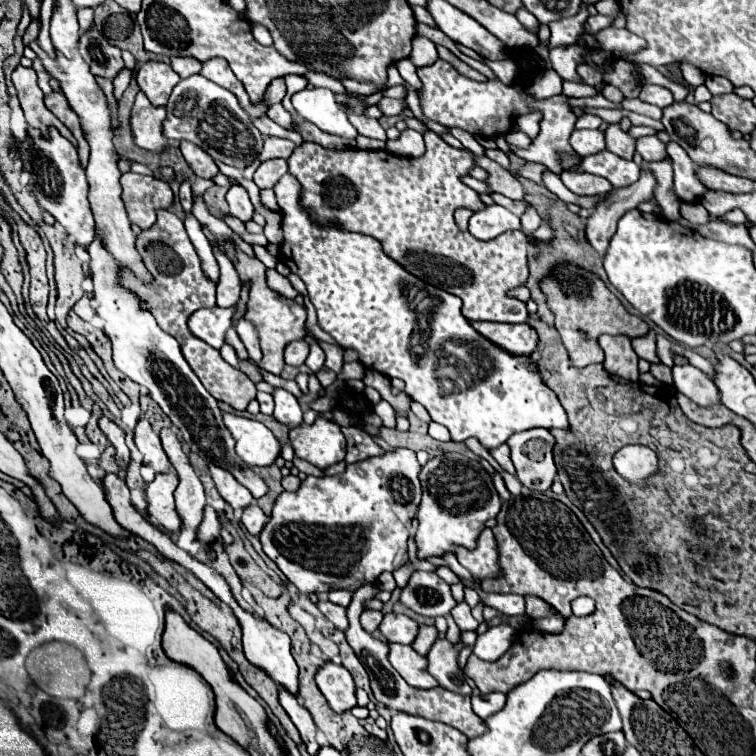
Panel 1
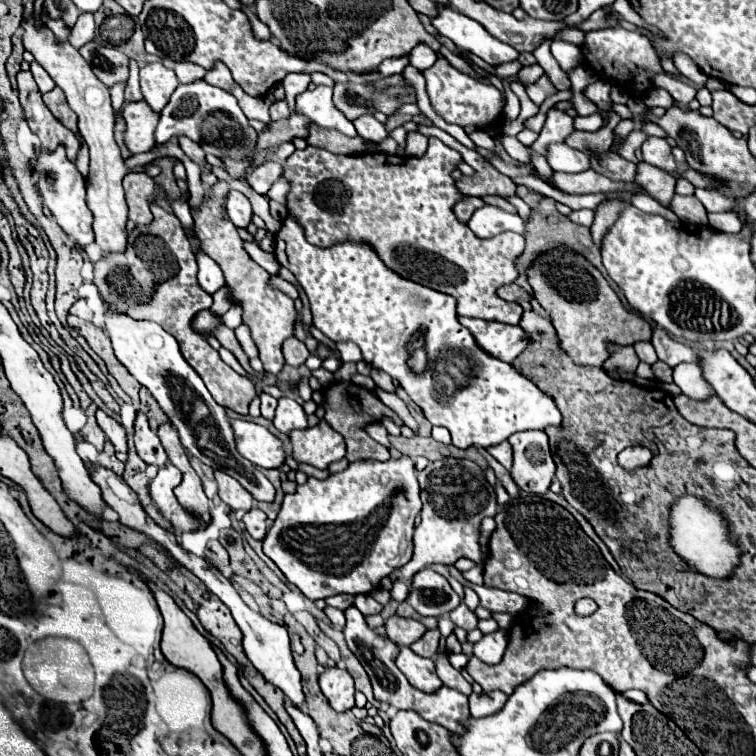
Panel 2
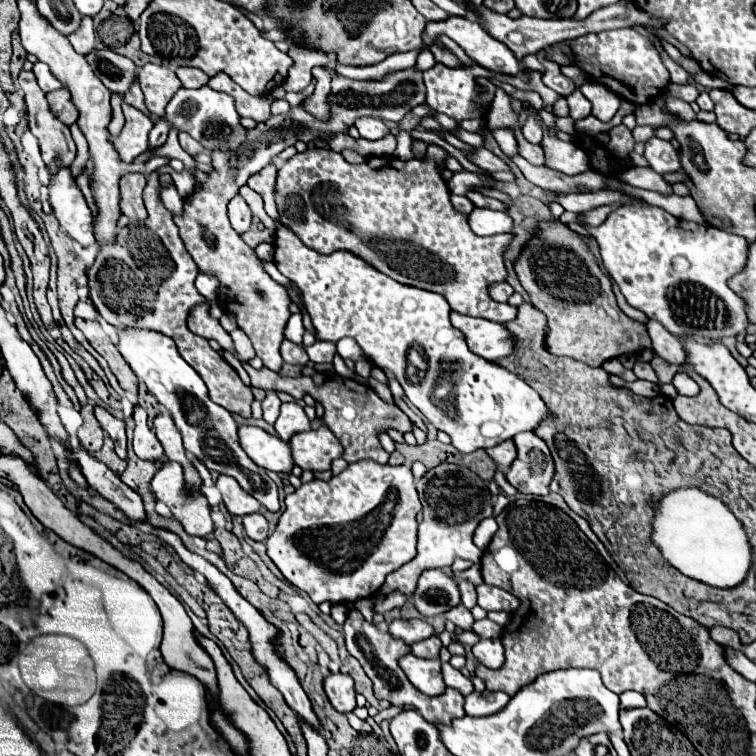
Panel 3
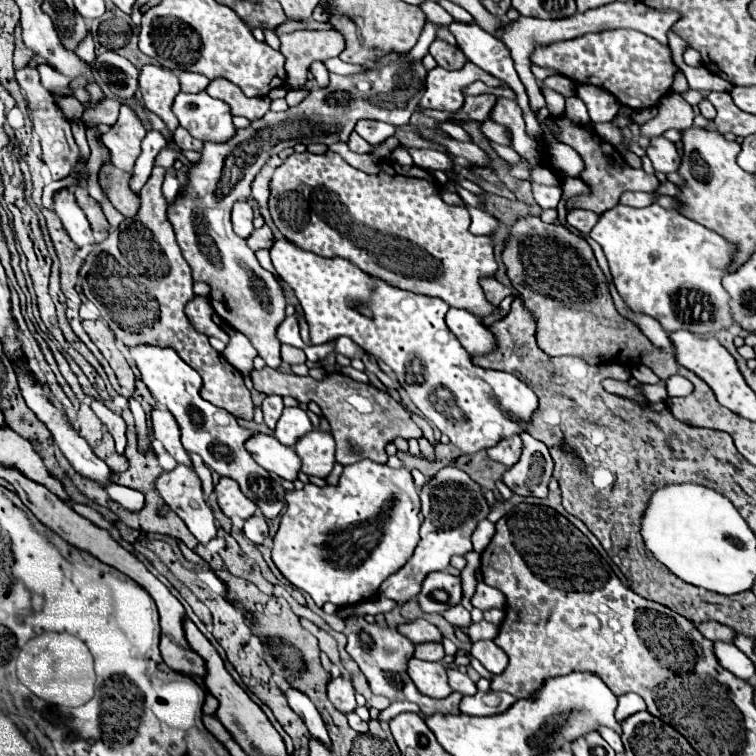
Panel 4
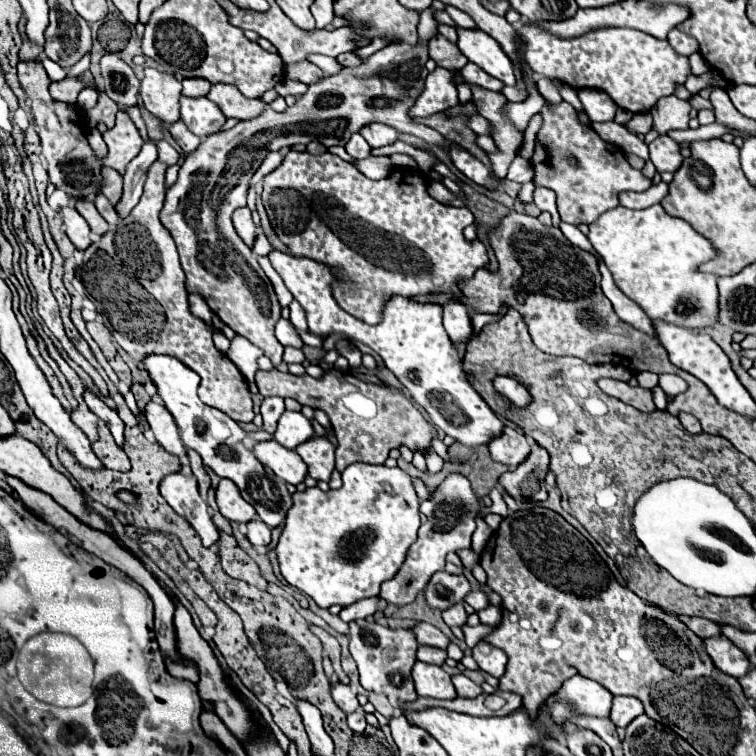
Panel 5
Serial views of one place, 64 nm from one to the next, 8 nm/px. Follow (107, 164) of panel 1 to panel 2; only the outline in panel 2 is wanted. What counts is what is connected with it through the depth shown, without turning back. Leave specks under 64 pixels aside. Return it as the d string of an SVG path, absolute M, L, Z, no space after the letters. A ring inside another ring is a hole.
M34 14L24 18L20 28L24 30L24 34L22 34L24 48L52 76L52 80L64 90L70 108L78 114L78 130L90 148L90 174L88 174L86 190L88 190L88 206L94 214L96 244L104 252L122 252L128 244L126 228L124 228L124 224L128 220L128 210L126 210L126 202L124 202L122 178L130 170L146 172L146 168L144 166L128 168L124 164L120 148L114 140L114 112L110 106L110 90L94 76L90 64L80 56L80 52L76 48L72 48L70 42L58 44L58 40L54 40L54 32L50 32L44 24L36 26Z

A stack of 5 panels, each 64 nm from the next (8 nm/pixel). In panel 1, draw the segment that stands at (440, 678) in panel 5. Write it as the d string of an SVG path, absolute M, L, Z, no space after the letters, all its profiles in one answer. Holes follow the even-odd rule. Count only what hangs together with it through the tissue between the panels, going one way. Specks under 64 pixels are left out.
M390 644L390 662L410 686L422 690L430 690L438 686L438 682L430 676L430 672L426 672L426 658L414 652L412 646Z

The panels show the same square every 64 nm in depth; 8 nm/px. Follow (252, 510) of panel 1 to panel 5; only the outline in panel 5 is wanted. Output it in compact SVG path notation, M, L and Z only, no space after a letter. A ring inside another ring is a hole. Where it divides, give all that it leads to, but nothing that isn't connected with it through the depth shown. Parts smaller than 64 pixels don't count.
M262 520L248 522L248 540L252 542L252 546L268 546L272 540L270 528L262 524Z

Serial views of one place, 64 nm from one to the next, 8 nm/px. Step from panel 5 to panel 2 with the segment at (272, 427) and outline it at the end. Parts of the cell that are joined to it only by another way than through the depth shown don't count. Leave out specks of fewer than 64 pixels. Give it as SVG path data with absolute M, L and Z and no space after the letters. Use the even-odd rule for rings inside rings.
M260 394L260 400L262 400L262 416L268 420L274 420L274 410L278 406L278 400L272 398L270 394Z

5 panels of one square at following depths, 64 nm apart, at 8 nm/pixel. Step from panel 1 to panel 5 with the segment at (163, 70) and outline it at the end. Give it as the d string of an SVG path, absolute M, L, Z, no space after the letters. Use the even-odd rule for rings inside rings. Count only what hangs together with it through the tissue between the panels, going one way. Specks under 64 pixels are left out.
M144 68L144 78L140 86L140 98L148 112L160 118L166 124L174 124L180 118L180 100L182 84L166 72Z

